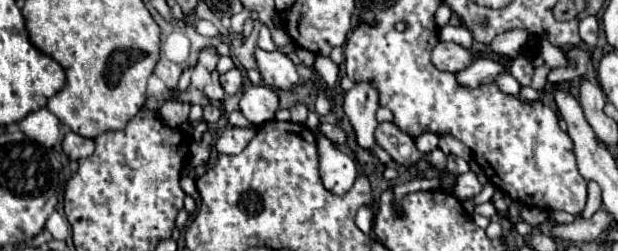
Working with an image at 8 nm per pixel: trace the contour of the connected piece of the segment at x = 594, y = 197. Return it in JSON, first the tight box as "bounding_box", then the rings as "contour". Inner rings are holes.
{"bounding_box":[576,181,602,219],"contour":[[[590,181],[590,183],[588,183],[588,203],[586,203],[584,211],[582,211],[580,215],[576,215],[576,217],[588,219],[588,217],[592,217],[600,207],[602,207],[602,191],[600,191],[600,187],[598,187],[594,181]]]}

